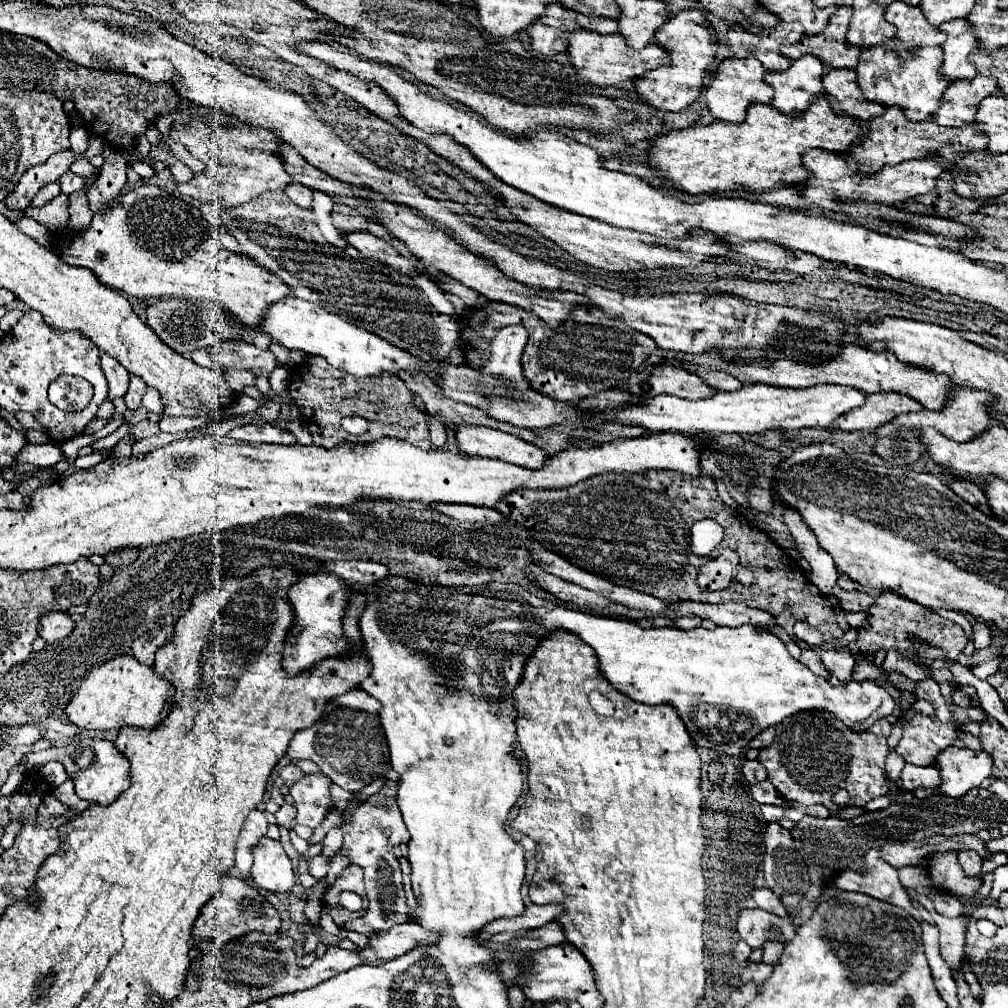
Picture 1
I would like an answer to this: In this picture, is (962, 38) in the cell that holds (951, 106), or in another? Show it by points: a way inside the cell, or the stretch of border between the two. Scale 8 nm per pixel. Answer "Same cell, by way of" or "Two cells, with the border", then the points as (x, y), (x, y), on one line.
Two cells, with the border (949, 84), (952, 84), (956, 81), (970, 82), (974, 77), (976, 77), (976, 75), (979, 74)

